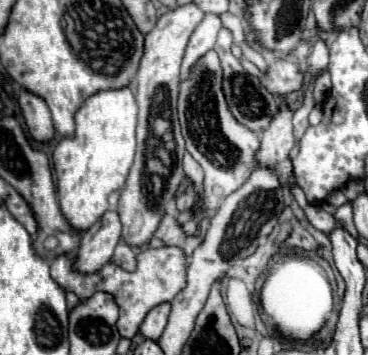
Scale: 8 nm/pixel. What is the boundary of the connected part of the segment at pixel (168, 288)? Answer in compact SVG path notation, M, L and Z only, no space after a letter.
M163 246L163 248L145 248L137 256L137 270L125 272L117 264L109 262L99 272L83 276L77 274L73 268L73 254L63 254L51 260L51 278L63 286L65 290L75 292L79 298L89 298L89 294L95 294L95 290L105 290L115 296L115 302L119 304L119 320L117 328L119 334L125 338L133 338L139 330L143 318L151 308L163 302L171 302L183 288L185 288L185 272L187 272L187 256L177 246Z

